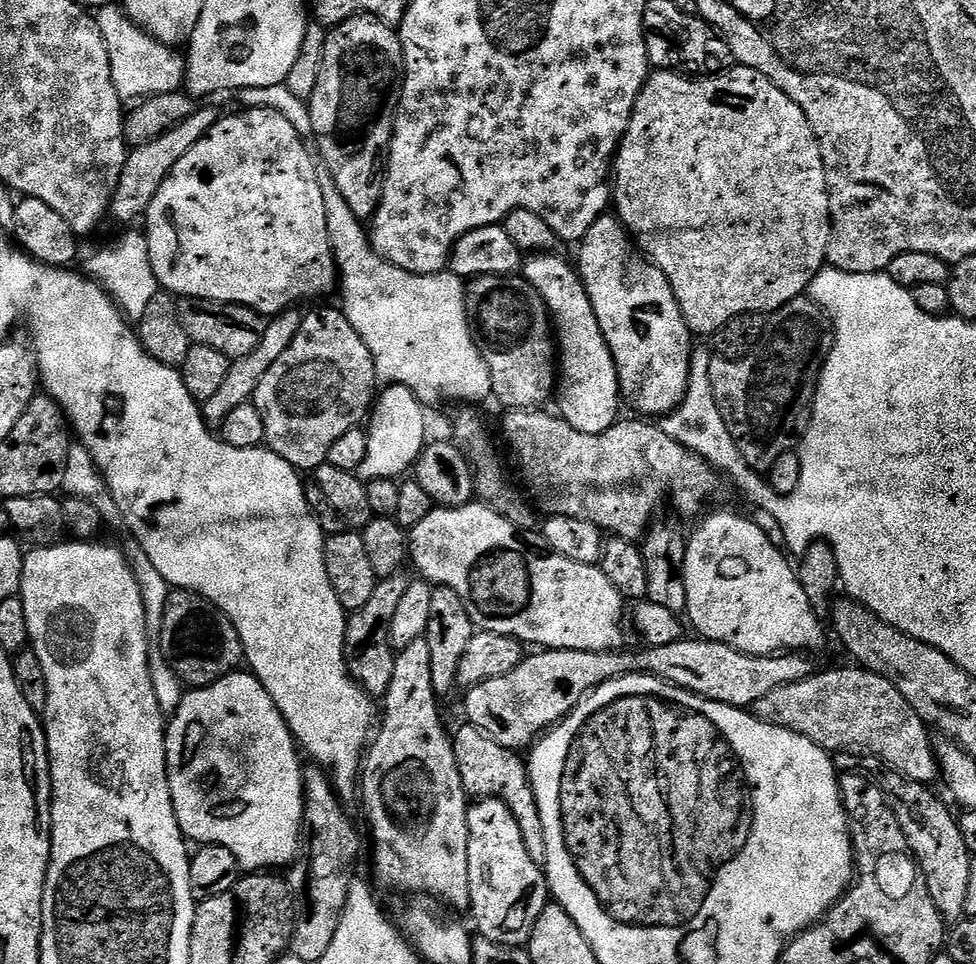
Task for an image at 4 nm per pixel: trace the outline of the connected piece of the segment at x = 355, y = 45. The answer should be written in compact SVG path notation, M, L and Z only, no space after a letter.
M351 16L346 22L342 22L341 24L335 25L328 32L328 37L326 38L326 42L324 43L324 53L322 54L322 66L320 67L320 73L318 74L318 86L314 86L314 94L310 97L309 100L306 101L306 108L308 108L308 120L312 123L312 132L316 135L316 148L315 151L318 153L320 151L320 156L322 159L323 167L328 168L330 170L330 174L334 178L334 186L338 186L338 194L342 194L342 198L346 198L346 206L350 206L350 210L354 210L354 214L358 219L362 222L371 221L372 217L375 216L376 211L378 210L378 206L380 205L380 199L382 198L382 190L384 189L384 178L386 175L386 169L388 166L388 148L392 145L392 131L394 130L394 126L396 125L396 111L398 110L398 106L400 105L400 95L402 94L402 90L404 89L404 55L402 54L402 46L400 45L400 37L398 35L397 29L390 24L384 24L378 17L376 16Z

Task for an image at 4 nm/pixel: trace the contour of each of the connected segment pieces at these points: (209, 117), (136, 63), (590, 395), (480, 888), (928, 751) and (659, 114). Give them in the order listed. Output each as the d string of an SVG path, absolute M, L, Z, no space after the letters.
M204 106L197 107L196 112L190 114L190 118L186 118L186 122L166 130L166 134L146 142L146 146L131 149L122 166L118 186L112 195L111 219L121 220L124 224L138 219L139 216L141 219L147 213L154 194L158 194L162 182L166 182L170 170L174 170L174 166L178 166L178 162L182 162L182 158L186 158L186 154L190 154L192 147L203 136L208 135L210 129L216 125L217 119L218 113L214 109L204 108Z
M115 3L105 8L99 9L95 13L94 19L102 38L106 42L106 50L110 54L110 70L112 71L112 81L121 97L136 96L135 98L147 98L162 92L179 92L186 84L186 60L180 56L175 47L158 42L151 34L142 31L139 26L125 14L123 7Z
M532 254L523 261L524 279L542 294L554 325L554 343L558 349L558 387L554 393L559 415L582 434L602 434L604 416L616 412L618 381L616 363L610 346L598 326L594 306L580 281L580 273L560 257L560 254Z
M484 798L473 803L468 809L468 902L472 920L476 928L492 944L501 944L504 948L516 948L527 945L534 926L542 910L550 902L548 877L543 867L532 861L532 852L524 841L524 832L520 829L521 817L510 810L506 802L495 798Z
M862 667L832 668L829 672L813 671L811 676L802 678L798 682L790 682L778 686L778 690L770 690L758 698L754 705L754 715L770 726L778 726L790 730L794 734L802 734L810 738L825 752L837 754L843 748L861 748L872 756L881 760L881 765L887 766L891 771L902 774L919 784L931 785L932 779L938 776L936 750L934 740L931 740L930 729L920 715L898 694L898 690L886 678L873 672L867 672Z
M735 67L721 76L709 75L707 78L689 78L679 72L653 71L644 83L636 105L632 107L630 126L614 157L615 215L632 237L636 247L658 266L658 270L662 270L662 274L666 274L686 326L696 338L708 335L711 337L735 316L747 312L775 314L792 300L801 299L807 293L810 282L820 273L820 269L825 267L828 243L832 237L832 211L820 141L816 139L806 114L802 114L800 107L785 92L778 90L774 82L758 74L758 70Z

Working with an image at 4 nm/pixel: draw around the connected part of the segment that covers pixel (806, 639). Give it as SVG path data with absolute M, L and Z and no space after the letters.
M716 512L713 516L705 515L703 519L699 521L700 529L697 530L696 533L691 533L690 539L688 540L688 549L686 550L686 562L684 563L684 577L686 578L686 602L688 603L688 611L686 613L687 619L690 621L692 619L692 624L697 628L699 635L703 637L705 640L713 640L714 642L718 642L719 644L725 644L726 646L730 646L734 650L738 650L739 652L745 652L746 654L750 654L751 656L774 656L780 653L783 653L785 650L789 652L804 652L805 650L812 650L808 648L820 648L824 644L824 628L820 625L821 617L817 614L816 611L810 606L810 598L806 598L806 590L802 590L802 586L800 585L800 578L795 567L792 568L788 565L788 560L783 556L782 553L779 552L778 549L775 548L774 545L768 541L768 536L763 532L762 529L759 528L758 525L755 524L752 520L747 520L744 516L739 516L736 512Z

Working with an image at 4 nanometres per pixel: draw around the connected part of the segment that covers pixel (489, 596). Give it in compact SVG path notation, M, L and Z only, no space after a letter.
M473 502L463 504L457 508L441 508L433 507L430 514L426 514L426 518L422 518L422 522L418 522L418 526L414 526L408 532L408 555L410 564L417 568L419 575L423 577L427 583L441 588L449 588L454 590L454 594L458 594L458 598L462 598L462 602L466 604L466 614L470 614L470 622L473 629L481 632L493 632L494 634L502 634L503 636L512 636L515 640L519 640L525 646L537 644L535 647L540 650L563 650L566 652L615 652L623 649L624 644L624 620L626 624L626 601L624 595L614 586L614 582L610 582L610 578L606 578L603 567L594 564L583 564L582 562L570 562L570 558L562 558L558 553L542 546L539 539L532 537L531 531L525 530L512 524L497 512L491 504L487 502Z

